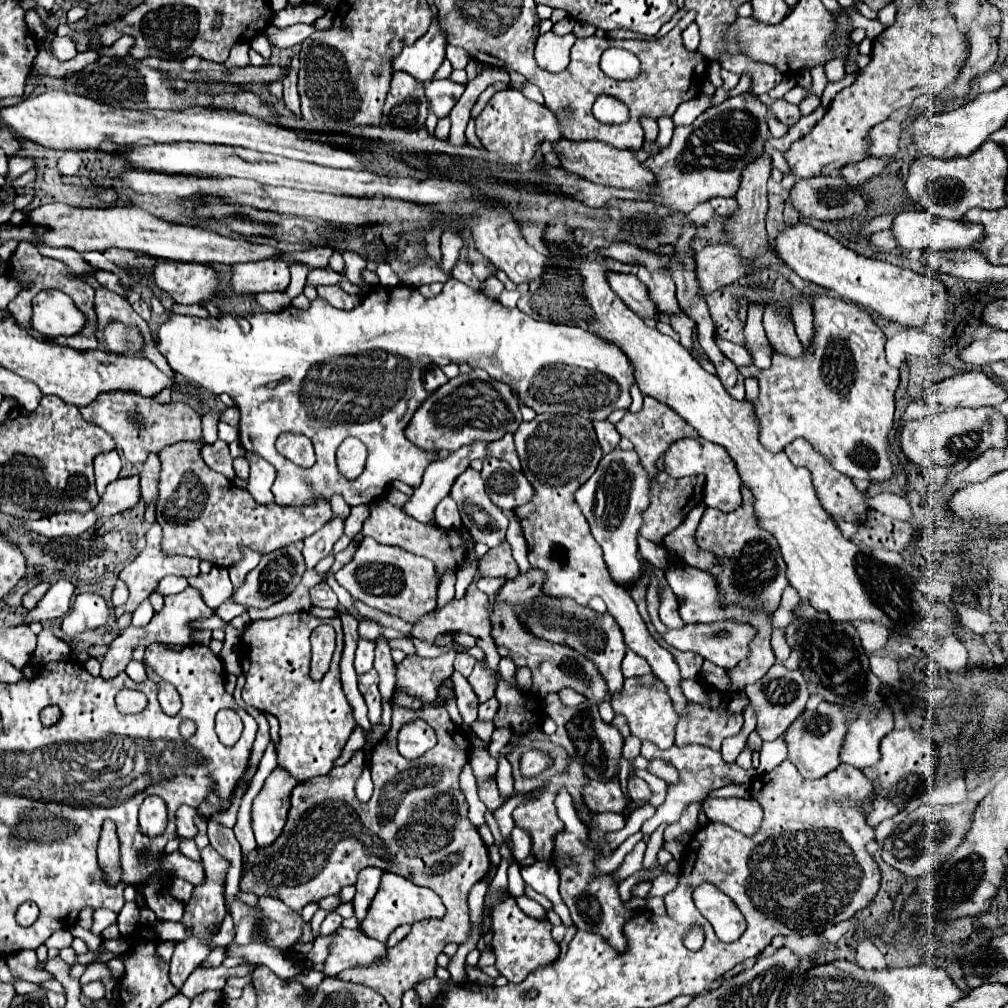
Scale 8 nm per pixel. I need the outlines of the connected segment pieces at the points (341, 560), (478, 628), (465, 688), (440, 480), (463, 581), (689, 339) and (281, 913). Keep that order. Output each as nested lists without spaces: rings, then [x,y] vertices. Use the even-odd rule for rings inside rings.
[[[350,542],[344,552],[338,552],[338,556],[336,556],[336,560],[334,560],[334,564],[332,564],[330,570],[332,570],[332,572],[338,572],[344,564],[348,564],[348,562],[352,560],[352,554],[356,552],[356,546],[358,546],[356,542]]]
[[[472,586],[470,592],[468,592],[462,600],[452,600],[452,602],[448,602],[440,612],[436,612],[436,614],[430,612],[430,614],[426,614],[426,618],[420,618],[420,622],[414,624],[412,636],[418,638],[418,640],[426,640],[426,642],[432,644],[432,642],[436,640],[436,636],[440,636],[440,634],[458,632],[458,630],[468,632],[468,634],[476,636],[476,644],[486,652],[488,666],[490,666],[492,670],[498,670],[500,652],[498,652],[498,646],[494,646],[496,642],[494,642],[494,638],[492,638],[492,634],[490,634],[490,630],[492,630],[492,624],[490,624],[492,610],[490,610],[490,606],[488,606],[488,600],[490,600],[490,598],[488,598],[486,594],[478,592],[478,590]]]
[[[452,672],[450,680],[454,684],[454,696],[456,696],[458,710],[460,710],[460,716],[464,720],[464,726],[470,726],[476,720],[478,698],[476,698],[476,694],[472,694],[472,688],[468,686],[468,680],[460,672]]]
[[[476,440],[444,458],[438,458],[426,468],[424,482],[414,490],[410,502],[404,504],[404,510],[418,522],[434,522],[434,508],[444,496],[448,496],[448,490],[452,488],[456,476],[462,474],[472,460],[486,456],[488,442]]]
[[[474,550],[470,552],[470,564],[464,569],[458,570],[456,574],[456,583],[455,583],[455,596],[454,598],[462,598],[470,585],[473,581],[473,577],[476,573],[476,553]]]
[[[682,312],[680,316],[676,316],[676,318],[670,318],[670,324],[672,324],[672,328],[680,334],[680,344],[684,346],[684,348],[688,348],[688,350],[692,350],[692,344],[694,344],[694,328],[696,328],[696,324]]]
[[[260,898],[258,908],[262,910],[264,942],[276,948],[290,948],[300,942],[304,920],[300,912],[290,910],[278,898]]]

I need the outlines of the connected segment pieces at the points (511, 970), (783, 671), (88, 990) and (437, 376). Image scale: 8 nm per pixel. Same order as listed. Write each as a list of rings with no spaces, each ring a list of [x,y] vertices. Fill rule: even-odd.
[[[508,898],[504,902],[498,902],[492,908],[492,952],[496,956],[496,968],[502,976],[508,978],[508,982],[522,982],[528,974],[536,972],[538,968],[544,968],[552,962],[556,962],[560,948],[550,936],[550,922],[540,922],[536,918],[526,916],[514,898]]]
[[[784,664],[772,666],[772,670],[764,674],[764,678],[748,684],[744,690],[750,698],[750,704],[756,708],[758,714],[756,730],[762,740],[776,740],[780,734],[784,734],[788,726],[802,714],[808,702],[808,684],[804,676],[796,670],[788,670]]]
[[[90,982],[82,986],[82,994],[90,1000],[102,1000],[104,998],[104,986],[102,982]]]
[[[432,366],[432,368],[426,372],[424,386],[426,386],[428,392],[432,392],[432,390],[436,390],[438,386],[442,386],[446,380],[448,380],[448,376],[442,372],[442,368],[440,368],[440,366]]]

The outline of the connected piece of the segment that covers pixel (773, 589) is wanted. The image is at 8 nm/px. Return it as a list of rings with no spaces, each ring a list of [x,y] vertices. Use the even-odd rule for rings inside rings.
[[[744,488],[742,506],[730,514],[720,512],[716,508],[706,508],[700,526],[696,530],[696,542],[704,550],[712,550],[718,556],[716,568],[710,572],[718,578],[726,592],[726,602],[740,602],[750,608],[760,608],[766,612],[774,612],[780,604],[780,594],[788,586],[786,578],[786,562],[780,554],[780,546],[776,538],[758,524],[754,514],[754,496]]]

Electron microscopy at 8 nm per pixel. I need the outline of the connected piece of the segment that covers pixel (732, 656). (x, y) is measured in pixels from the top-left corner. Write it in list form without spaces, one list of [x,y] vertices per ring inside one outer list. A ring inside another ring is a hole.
[[[640,556],[640,564],[644,568],[644,574],[650,578],[650,586],[646,590],[646,604],[648,604],[648,612],[650,612],[650,620],[656,628],[656,632],[674,648],[678,650],[690,650],[698,656],[702,656],[704,660],[714,662],[716,666],[724,668],[724,670],[732,670],[734,666],[738,666],[738,662],[742,662],[744,658],[748,658],[750,654],[750,642],[756,638],[756,628],[748,622],[738,622],[738,620],[718,620],[718,622],[710,622],[710,624],[684,624],[684,628],[680,630],[670,630],[666,628],[660,618],[658,618],[658,608],[660,608],[660,592],[658,592],[658,584],[656,584],[656,574],[654,574],[654,566],[650,564],[650,560]],[[718,630],[728,630],[730,638],[722,640],[722,638],[714,638],[714,632]]]

